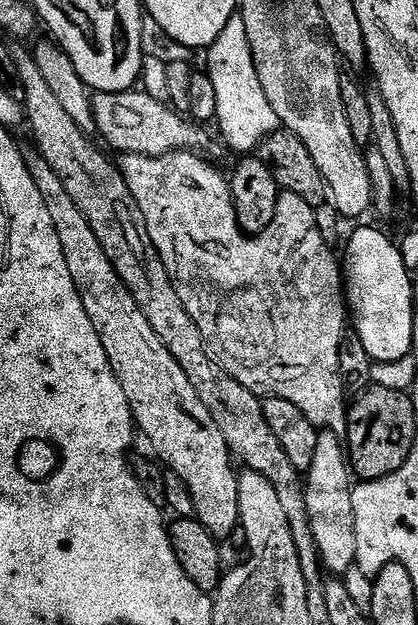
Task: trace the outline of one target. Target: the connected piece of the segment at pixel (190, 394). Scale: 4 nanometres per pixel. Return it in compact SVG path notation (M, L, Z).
M27 149L25 156L28 172L32 172L32 180L36 180L36 188L40 188L40 196L44 196L44 204L48 204L52 224L56 224L56 236L60 236L60 248L64 248L64 264L68 264L68 276L72 276L72 284L76 284L76 292L84 304L84 312L88 312L88 320L92 320L92 328L96 328L96 336L100 336L100 344L104 344L104 352L112 364L112 372L116 372L116 380L120 380L120 388L124 388L124 396L128 396L130 411L134 413L134 420L141 437L143 434L150 441L151 448L155 450L153 453L161 459L165 469L175 474L188 488L194 505L194 517L201 526L216 540L228 539L232 535L232 530L240 525L238 474L236 469L234 470L235 463L232 461L224 435L220 433L220 428L216 428L216 420L212 420L212 412L208 412L208 408L204 408L204 400L196 396L196 388L192 388L192 380L184 376L184 368L176 364L176 356L172 356L172 352L164 348L160 336L152 332L152 324L148 324L148 316L140 312L132 292L128 292L116 268L112 268L112 260L104 256L104 248L100 248L100 240L96 240L96 232L92 232L92 224L84 220L84 212L80 212L72 196L64 192L64 184L60 184L60 176L52 172L48 160L44 160L37 149Z

